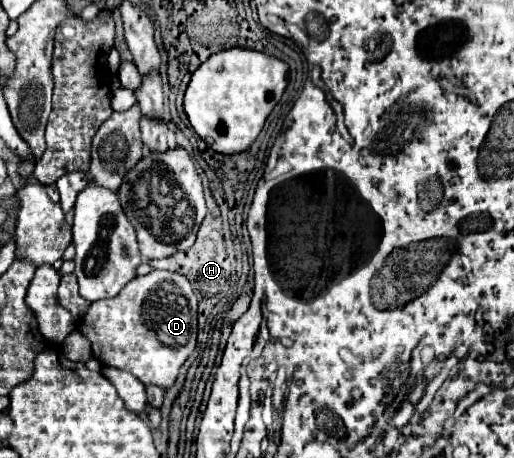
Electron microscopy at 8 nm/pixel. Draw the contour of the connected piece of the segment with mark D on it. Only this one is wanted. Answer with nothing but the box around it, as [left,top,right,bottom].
[79,270,197,390]

